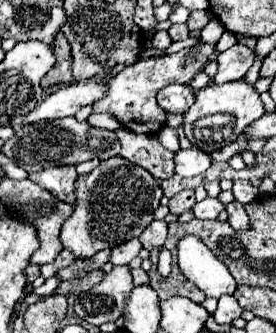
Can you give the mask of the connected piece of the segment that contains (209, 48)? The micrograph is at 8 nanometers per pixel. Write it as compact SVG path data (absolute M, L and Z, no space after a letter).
M198 43L190 49L180 49L172 55L160 55L160 57L140 57L134 65L124 67L116 77L112 77L106 87L106 97L98 99L98 103L92 105L92 113L110 113L114 115L122 127L138 133L138 135L154 135L158 133L166 123L166 111L162 111L156 103L156 95L162 87L174 85L174 83L190 83L196 73L204 69L208 59L214 53L214 45Z

